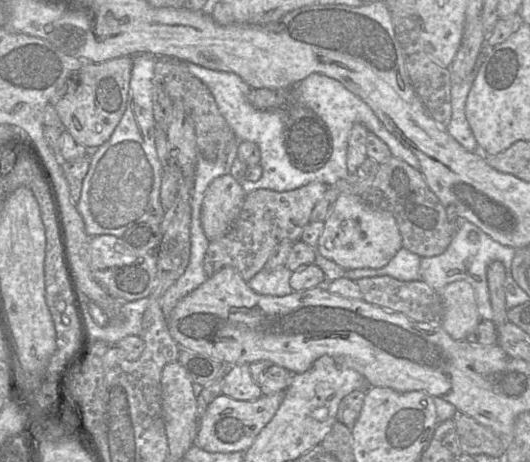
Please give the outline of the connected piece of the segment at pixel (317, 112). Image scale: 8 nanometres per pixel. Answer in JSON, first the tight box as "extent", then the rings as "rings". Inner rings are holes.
{"extent":[225,73,418,193],"rings":[[[313,73],[287,89],[241,87],[240,92],[238,105],[233,108],[233,113],[226,113],[225,118],[239,142],[254,142],[260,149],[260,179],[240,181],[247,193],[260,189],[291,191],[312,182],[330,186],[347,177],[349,135],[358,123],[385,142],[392,157],[418,169],[417,158],[400,152],[397,141],[371,108],[335,79]]]}

